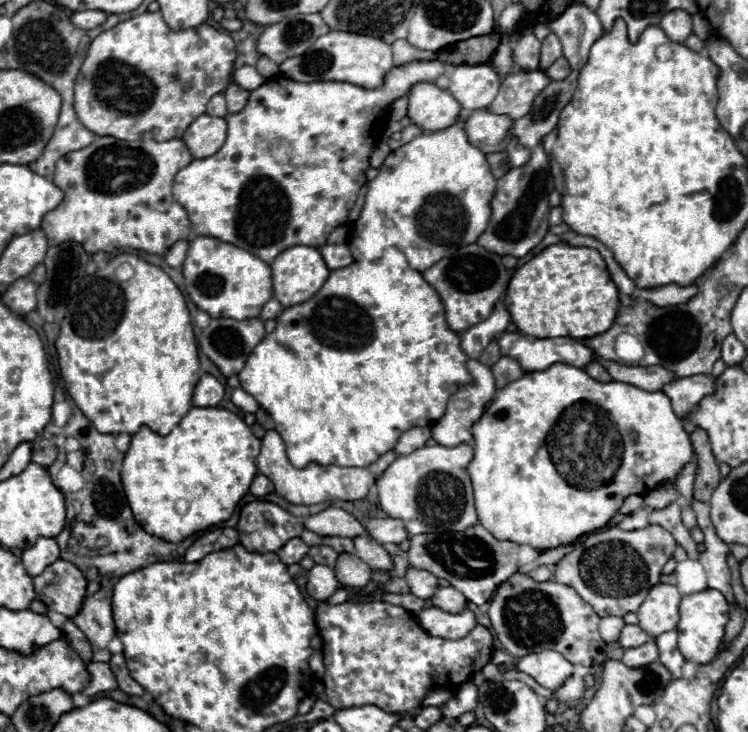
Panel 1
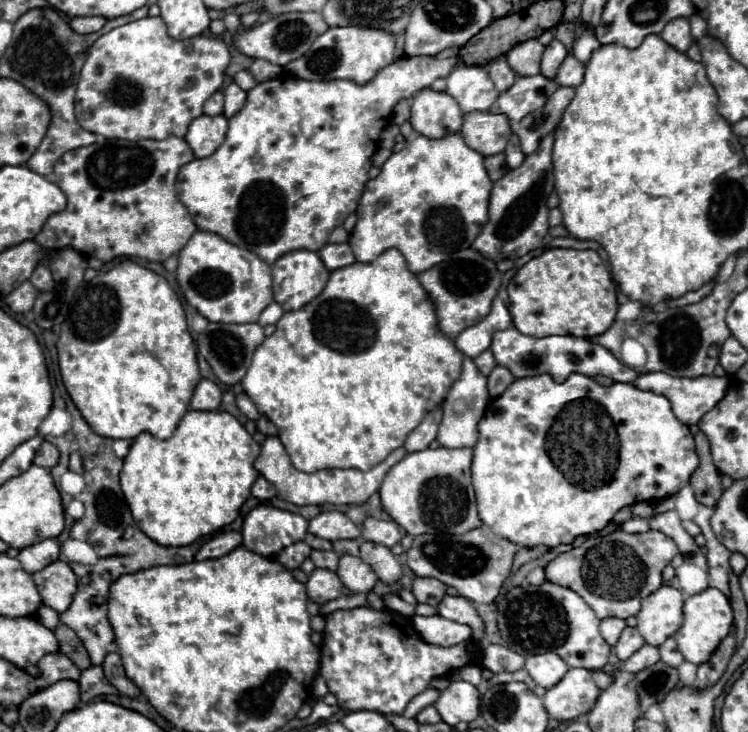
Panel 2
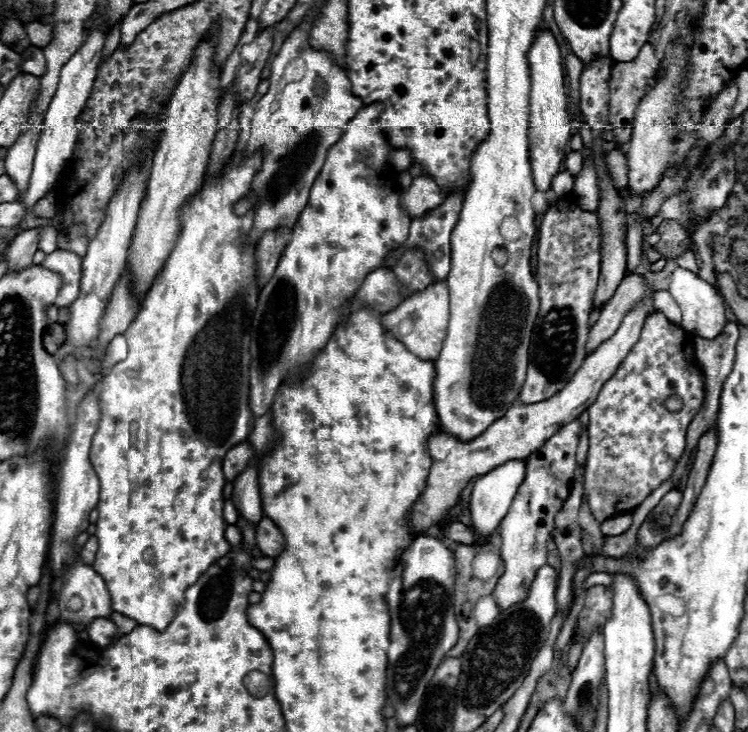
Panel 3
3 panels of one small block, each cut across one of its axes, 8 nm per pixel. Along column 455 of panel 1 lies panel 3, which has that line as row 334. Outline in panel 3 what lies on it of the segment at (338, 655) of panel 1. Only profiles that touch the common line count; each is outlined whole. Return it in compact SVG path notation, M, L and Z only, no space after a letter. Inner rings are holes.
M652 312L640 332L638 342L630 354L622 360L616 374L604 382L594 404L588 406L588 456L584 466L584 494L592 516L598 524L622 514L620 510L636 508L650 492L666 482L674 470L674 464L684 452L686 430L694 416L700 412L706 398L706 376L694 356L694 336L672 324L662 312ZM668 398L680 398L682 408L670 412L666 408Z

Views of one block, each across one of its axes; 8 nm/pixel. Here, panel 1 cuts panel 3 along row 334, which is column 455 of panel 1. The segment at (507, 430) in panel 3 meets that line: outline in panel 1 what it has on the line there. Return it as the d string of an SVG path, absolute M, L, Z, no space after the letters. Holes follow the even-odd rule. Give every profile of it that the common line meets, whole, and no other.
M430 606L430 608L424 608L418 612L418 622L422 624L422 628L428 634L440 636L440 638L450 638L450 640L464 638L476 626L474 612L468 606L458 614L450 614L436 606Z

